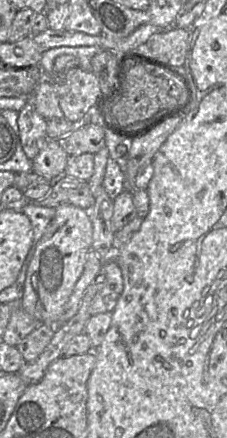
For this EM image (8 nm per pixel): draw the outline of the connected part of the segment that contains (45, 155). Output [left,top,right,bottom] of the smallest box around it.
[32,139,68,180]

